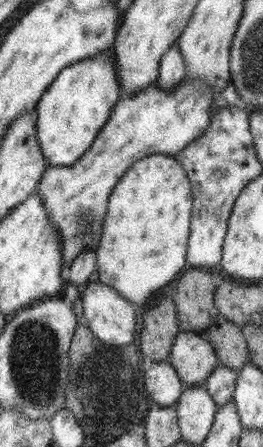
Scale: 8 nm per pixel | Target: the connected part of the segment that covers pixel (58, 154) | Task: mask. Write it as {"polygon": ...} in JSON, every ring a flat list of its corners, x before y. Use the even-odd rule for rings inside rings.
{"polygon":[[111,49,72,63,43,92,34,111,37,114,34,129,48,166,73,165,108,122,113,106,122,97,114,63,115,53]]}

